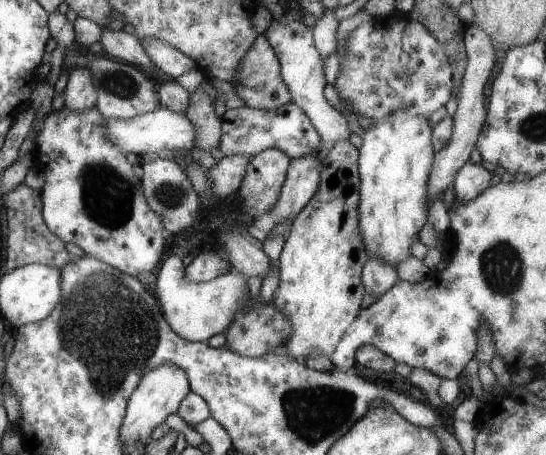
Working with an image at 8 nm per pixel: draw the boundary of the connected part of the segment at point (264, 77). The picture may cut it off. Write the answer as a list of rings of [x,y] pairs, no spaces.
[[[263,33],[252,40],[243,58],[246,61],[246,76],[233,88],[244,106],[271,110],[291,101],[280,77],[276,54]]]

